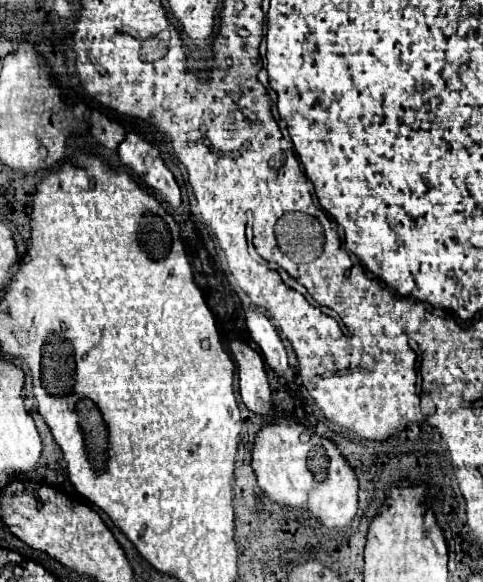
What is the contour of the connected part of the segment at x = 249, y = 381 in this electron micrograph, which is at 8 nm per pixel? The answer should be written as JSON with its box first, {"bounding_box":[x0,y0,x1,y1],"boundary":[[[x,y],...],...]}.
{"bounding_box":[229,339,271,415],"boundary":[[[235,339],[229,345],[229,351],[237,363],[239,371],[239,389],[241,399],[249,411],[267,415],[271,411],[271,389],[265,375],[265,363],[261,355],[247,343]]]}

